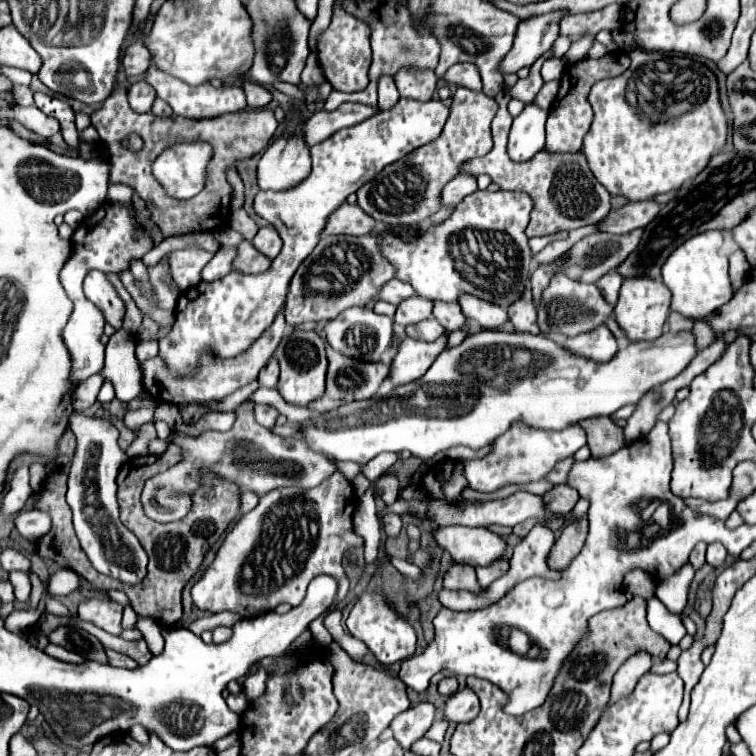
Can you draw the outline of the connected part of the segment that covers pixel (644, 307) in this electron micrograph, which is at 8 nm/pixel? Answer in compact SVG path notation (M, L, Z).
M639 277L633 281L623 281L619 301L615 305L615 317L619 327L631 341L651 341L663 333L671 303L671 291L661 281L649 281L649 277Z

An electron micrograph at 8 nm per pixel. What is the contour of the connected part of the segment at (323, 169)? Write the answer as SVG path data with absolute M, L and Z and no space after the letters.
M401 97L389 111L381 111L353 127L339 129L321 145L313 145L313 169L301 185L295 185L293 189L281 193L259 191L255 195L253 209L281 235L281 253L277 255L277 259L273 259L271 267L265 273L229 273L219 281L199 283L185 289L177 301L177 319L173 329L159 341L159 355L167 361L167 365L181 375L191 375L197 367L197 357L201 351L215 349L221 357L235 357L243 353L255 339L259 339L283 307L289 281L301 261L305 261L305 257L317 245L329 213L333 213L341 203L345 203L351 193L355 193L377 173L381 173L385 165L437 139L447 117L449 107L439 99L413 101Z

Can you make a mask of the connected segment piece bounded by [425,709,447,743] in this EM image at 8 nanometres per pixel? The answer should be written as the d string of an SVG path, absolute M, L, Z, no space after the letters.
M439 709L439 711L437 711L437 717L435 717L435 723L433 723L431 729L425 733L425 737L427 737L427 739L433 739L433 741L437 741L437 743L443 743L445 731L447 731L447 723L443 721L441 709Z

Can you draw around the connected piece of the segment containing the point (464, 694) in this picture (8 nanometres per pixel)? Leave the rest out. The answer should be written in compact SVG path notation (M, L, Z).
M465 687L465 689L459 689L457 693L449 695L445 705L443 705L443 715L449 723L469 723L477 717L479 713L479 699L477 695Z

